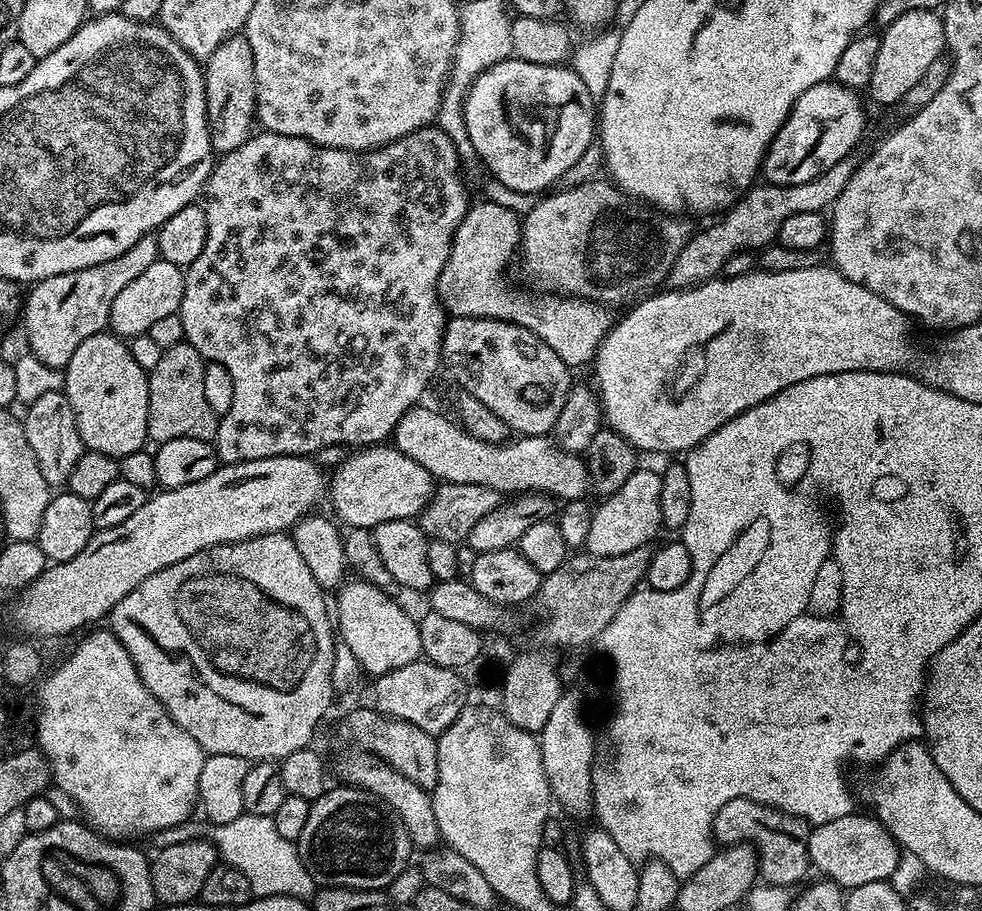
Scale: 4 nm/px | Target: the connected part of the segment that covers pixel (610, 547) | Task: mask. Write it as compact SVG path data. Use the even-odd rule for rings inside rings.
M637 467L635 472L622 482L622 486L612 496L603 497L595 505L590 534L586 534L584 548L590 556L613 556L627 554L630 550L638 550L638 546L652 544L656 531L661 531L660 498L662 496L662 482L660 472Z

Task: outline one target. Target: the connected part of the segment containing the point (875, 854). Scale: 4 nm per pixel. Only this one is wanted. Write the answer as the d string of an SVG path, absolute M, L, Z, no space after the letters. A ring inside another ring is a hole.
M853 814L815 825L808 834L808 859L811 867L820 871L817 873L821 877L851 890L866 886L866 882L891 881L902 859L902 850L876 816Z

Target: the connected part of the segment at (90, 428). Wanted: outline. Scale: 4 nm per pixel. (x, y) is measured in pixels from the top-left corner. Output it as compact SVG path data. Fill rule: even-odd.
M111 331L94 334L74 350L68 367L63 369L63 393L74 410L74 422L85 449L117 458L141 451L148 440L148 372L124 344L127 343Z

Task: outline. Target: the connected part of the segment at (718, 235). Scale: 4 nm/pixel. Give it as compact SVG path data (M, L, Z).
M855 155L847 156L842 162L830 166L818 178L794 186L782 186L767 182L757 183L747 189L740 199L723 213L717 224L704 228L701 232L693 231L688 237L686 246L674 258L666 284L669 289L693 288L694 285L719 277L723 263L736 253L747 253L749 250L763 250L779 237L782 222L790 214L810 214L831 209L832 203L846 190L846 182L856 173L858 160Z

